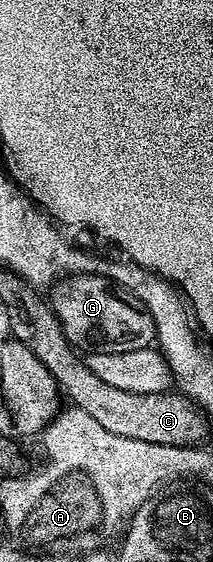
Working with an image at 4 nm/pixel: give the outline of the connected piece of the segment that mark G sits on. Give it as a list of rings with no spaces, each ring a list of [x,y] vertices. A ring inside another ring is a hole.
[[[100,274],[64,277],[52,289],[52,310],[69,343],[85,352],[117,353],[150,347],[157,336],[155,321],[135,295]]]

